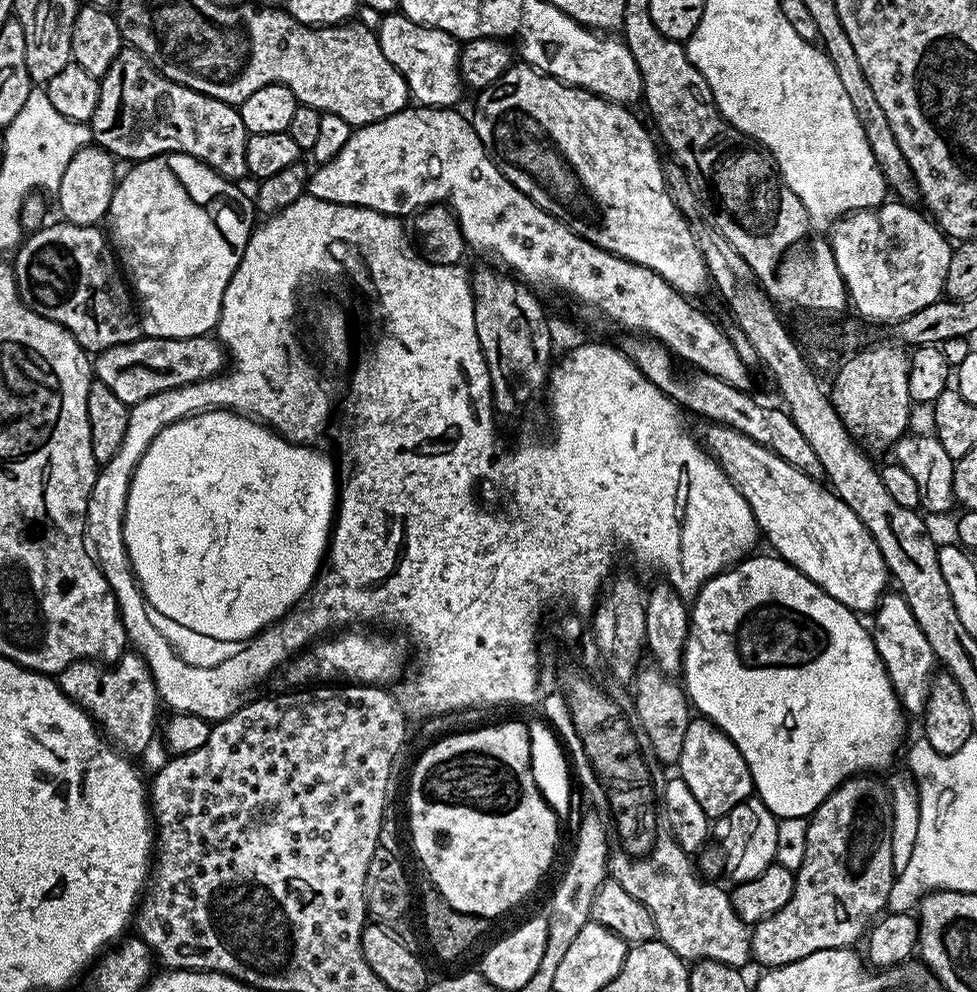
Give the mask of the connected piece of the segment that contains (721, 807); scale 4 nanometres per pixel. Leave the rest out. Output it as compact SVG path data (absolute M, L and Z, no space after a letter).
M692 718L689 722L678 771L679 779L690 786L690 794L694 794L698 806L702 806L710 818L726 814L754 792L752 775L738 746L734 746L734 742L722 729L703 718Z

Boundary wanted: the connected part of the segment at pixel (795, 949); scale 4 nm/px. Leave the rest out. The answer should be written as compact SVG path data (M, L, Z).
M861 774L843 780L815 812L807 817L806 858L796 874L794 894L782 910L758 922L750 932L751 959L761 964L761 969L786 966L814 954L818 950L852 948L855 940L869 931L870 925L887 909L894 873L892 870L892 829L890 827L890 797L888 789L876 781L872 774Z

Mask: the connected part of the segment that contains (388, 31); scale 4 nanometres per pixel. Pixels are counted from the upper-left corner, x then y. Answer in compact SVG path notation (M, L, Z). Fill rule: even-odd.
M397 10L379 17L380 28L375 29L376 41L386 54L386 62L402 74L408 83L409 97L425 108L450 108L459 105L460 92L460 44L453 36L437 28L418 24Z

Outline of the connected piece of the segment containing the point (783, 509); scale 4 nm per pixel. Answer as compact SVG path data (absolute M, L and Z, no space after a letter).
M712 422L707 427L704 436L702 435L703 447L720 465L720 469L726 473L733 486L740 491L742 498L746 498L756 519L757 529L762 533L763 539L764 536L768 539L768 544L772 547L769 549L787 564L794 565L803 576L813 580L823 592L845 604L850 611L857 614L871 613L880 603L881 596L885 595L890 577L886 562L870 530L862 526L858 514L854 514L854 510L850 510L846 502L837 498L831 487L825 486L819 480L811 480L806 474L802 474L802 470L790 466L790 462L782 462L778 454L754 442L754 438L746 438L746 434L727 428L724 424Z

